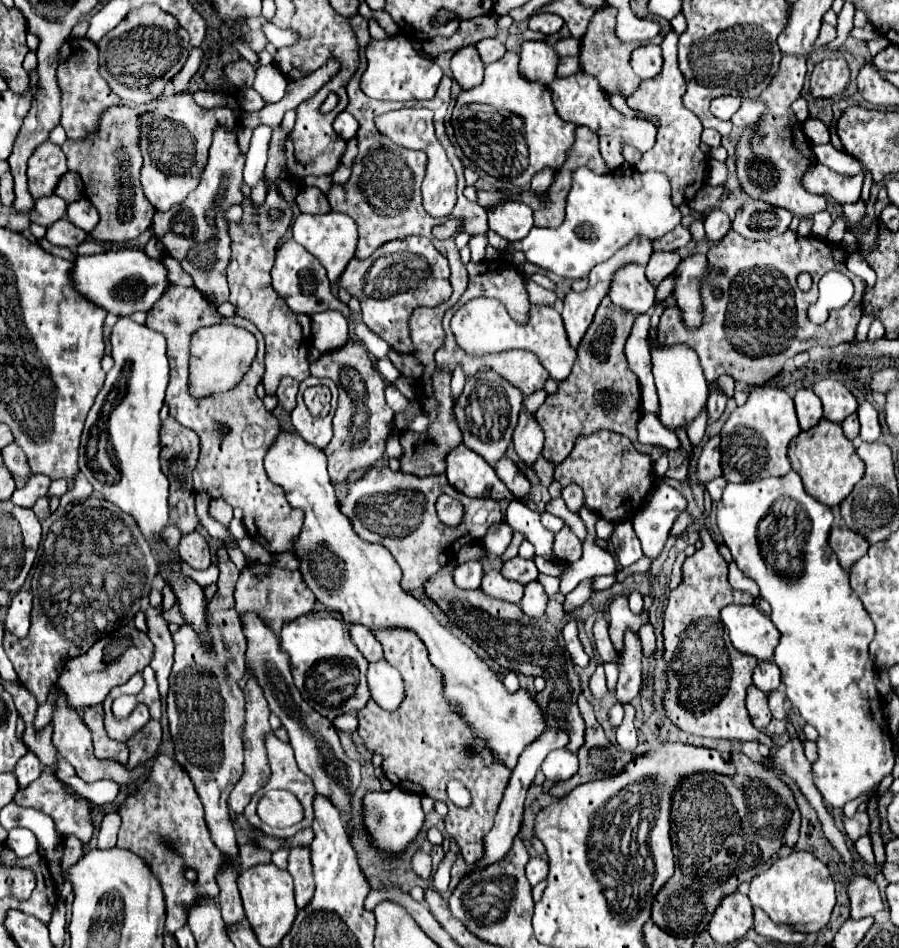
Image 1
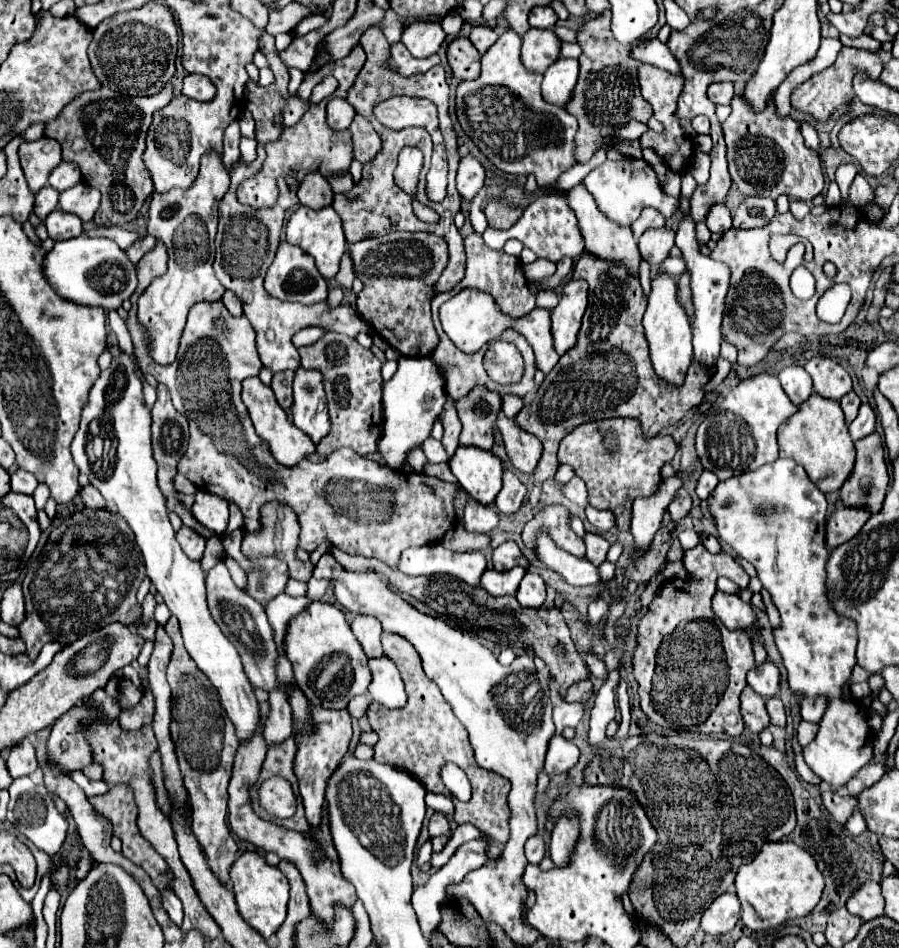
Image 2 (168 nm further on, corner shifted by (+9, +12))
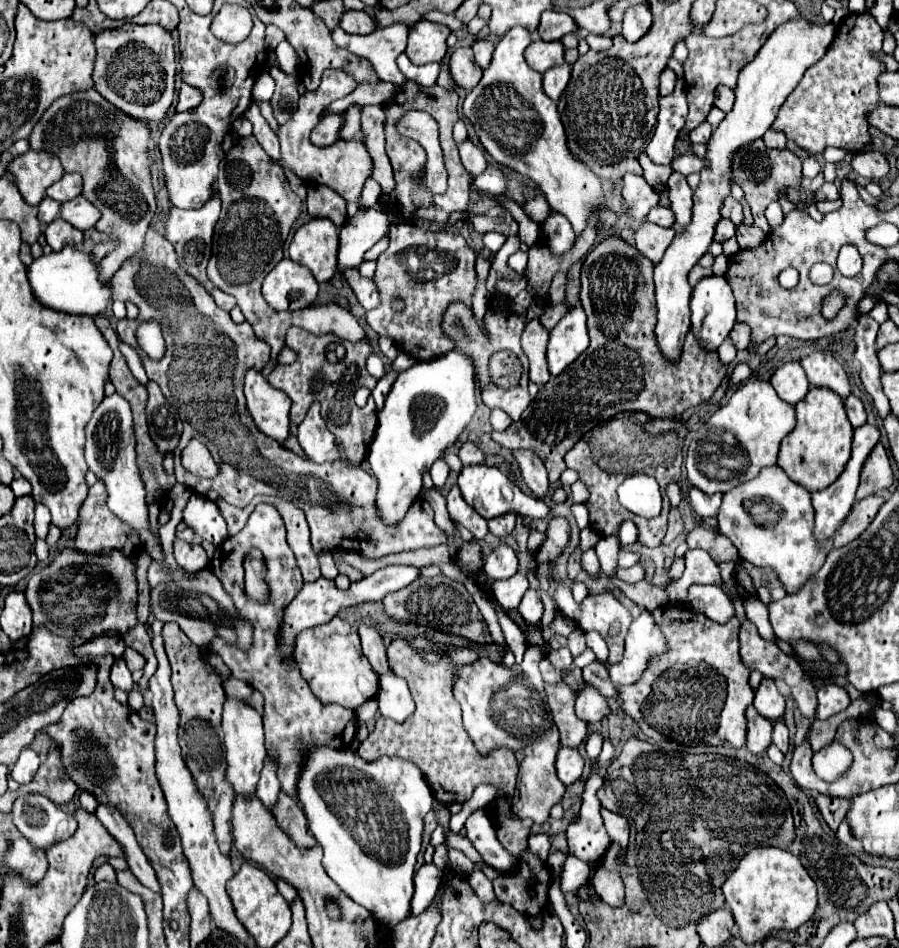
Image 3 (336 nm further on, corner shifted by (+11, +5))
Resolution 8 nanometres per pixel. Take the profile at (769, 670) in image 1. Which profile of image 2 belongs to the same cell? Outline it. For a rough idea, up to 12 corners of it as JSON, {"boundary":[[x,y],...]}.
{"boundary":[[772,662],[756,664],[746,678],[760,696],[778,694],[780,674]]}

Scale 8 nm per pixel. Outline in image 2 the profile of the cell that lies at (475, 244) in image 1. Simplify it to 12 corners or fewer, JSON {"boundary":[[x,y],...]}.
{"boundary":[[486,188],[470,206],[470,222],[474,232],[482,234],[488,228],[482,200]]}

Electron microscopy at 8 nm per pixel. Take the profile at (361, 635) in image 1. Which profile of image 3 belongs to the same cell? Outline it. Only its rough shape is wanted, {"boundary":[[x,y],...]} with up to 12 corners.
{"boundary":[[368,625],[358,629],[362,649],[372,669],[388,673],[386,645]]}

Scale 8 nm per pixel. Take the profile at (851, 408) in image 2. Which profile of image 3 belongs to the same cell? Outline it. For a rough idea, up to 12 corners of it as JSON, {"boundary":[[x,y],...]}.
{"boundary":[[854,395],[846,399],[846,413],[854,429],[866,423],[864,405]]}

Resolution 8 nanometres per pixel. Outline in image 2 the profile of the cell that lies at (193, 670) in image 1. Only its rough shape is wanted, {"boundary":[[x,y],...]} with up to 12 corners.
{"boundary":[[182,644],[166,672],[192,832],[222,884],[238,846],[226,788],[238,742]]}

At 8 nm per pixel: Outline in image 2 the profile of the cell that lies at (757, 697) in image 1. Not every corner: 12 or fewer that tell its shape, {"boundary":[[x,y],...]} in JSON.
{"boundary":[[750,686],[740,694],[746,726],[760,734],[770,724],[764,698]]}

